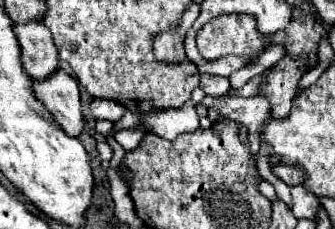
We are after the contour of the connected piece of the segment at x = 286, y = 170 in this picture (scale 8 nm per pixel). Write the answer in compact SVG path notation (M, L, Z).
M279 164L277 168L273 168L273 172L289 186L297 186L303 182L303 172L295 166L287 166L287 164Z

